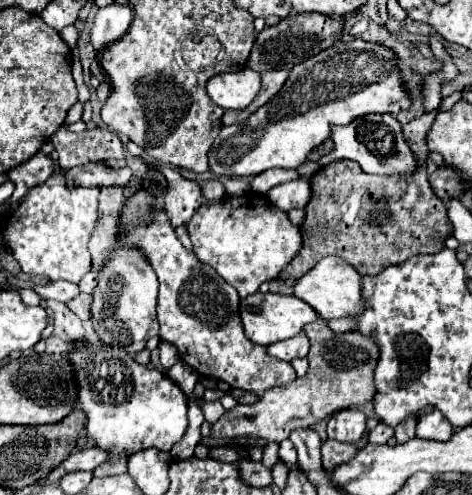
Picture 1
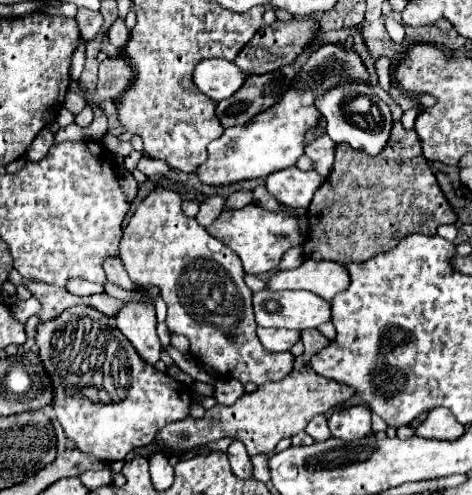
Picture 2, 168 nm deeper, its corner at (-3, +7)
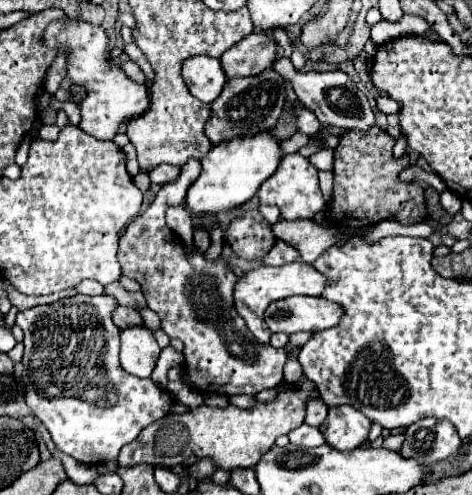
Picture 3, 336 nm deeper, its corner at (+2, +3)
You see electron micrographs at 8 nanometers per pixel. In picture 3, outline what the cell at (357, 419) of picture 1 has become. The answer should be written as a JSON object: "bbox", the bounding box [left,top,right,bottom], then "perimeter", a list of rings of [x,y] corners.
{"bbox":[320,406,372,450],"perimeter":[[[352,406],[330,408],[326,422],[320,432],[324,434],[326,444],[338,450],[354,450],[368,440],[372,422]]]}

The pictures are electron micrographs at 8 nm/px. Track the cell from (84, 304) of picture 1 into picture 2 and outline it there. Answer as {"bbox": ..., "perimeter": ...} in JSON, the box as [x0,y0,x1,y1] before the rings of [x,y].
{"bbox":[87,294,123,316],"perimeter":[[[95,294],[87,300],[93,308],[97,308],[99,312],[103,312],[105,316],[115,316],[115,312],[119,312],[119,308],[123,308],[123,300],[117,300],[109,294]]]}

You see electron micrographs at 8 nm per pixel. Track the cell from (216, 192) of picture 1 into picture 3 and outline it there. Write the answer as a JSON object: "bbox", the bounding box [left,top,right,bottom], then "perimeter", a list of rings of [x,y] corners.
{"bbox":[194,228,210,252],"perimeter":[[[194,228],[194,244],[204,252],[210,246],[210,232],[204,228]]]}

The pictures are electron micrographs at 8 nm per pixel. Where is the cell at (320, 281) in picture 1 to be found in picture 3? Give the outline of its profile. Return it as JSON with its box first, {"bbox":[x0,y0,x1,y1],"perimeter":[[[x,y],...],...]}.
{"bbox":[234,260,326,344],"perimeter":[[[300,260],[280,266],[280,268],[272,268],[272,266],[262,266],[256,268],[252,272],[248,272],[244,278],[240,278],[236,282],[234,288],[234,304],[238,308],[238,314],[246,320],[250,332],[262,342],[262,344],[270,344],[270,336],[272,332],[266,328],[264,324],[264,310],[270,302],[278,300],[278,298],[288,298],[294,294],[310,294],[310,296],[320,296],[322,290],[326,286],[326,276],[322,276],[318,270],[314,270],[310,264],[304,264]]]}

